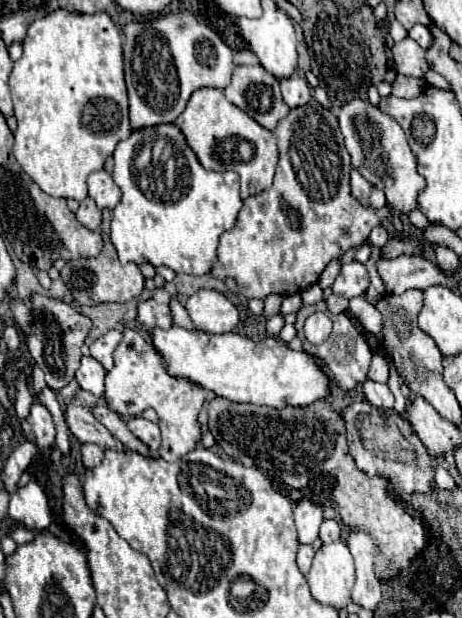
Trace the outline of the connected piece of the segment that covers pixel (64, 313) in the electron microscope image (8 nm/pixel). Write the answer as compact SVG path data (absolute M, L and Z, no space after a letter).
M46 296L32 298L32 314L36 316L36 328L32 328L32 336L26 338L28 350L32 354L34 364L44 370L46 384L52 390L60 390L74 378L74 372L80 366L82 344L92 328L92 322L80 312L76 312L70 304Z

